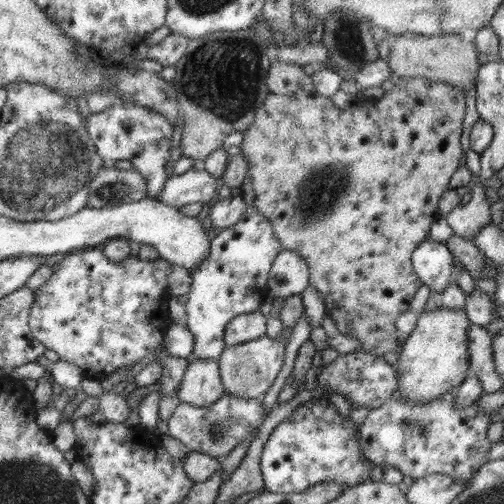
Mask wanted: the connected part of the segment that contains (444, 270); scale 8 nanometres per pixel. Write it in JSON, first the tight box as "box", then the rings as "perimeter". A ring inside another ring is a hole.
{"box":[411,235,457,293],"perimeter":[[[429,235],[414,249],[411,261],[420,283],[439,293],[449,286],[457,272],[454,255],[444,241],[429,238]]]}

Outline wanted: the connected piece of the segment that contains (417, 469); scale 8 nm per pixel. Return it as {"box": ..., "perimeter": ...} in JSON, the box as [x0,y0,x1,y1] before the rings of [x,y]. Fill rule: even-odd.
{"box":[359,390,491,481],"perimeter":[[[455,390],[424,404],[409,403],[396,392],[382,406],[369,410],[364,423],[359,427],[359,445],[370,463],[393,466],[414,481],[427,474],[443,474],[454,481],[462,481],[463,478],[471,478],[478,472],[481,464],[489,460],[491,442],[486,436],[489,423],[488,416],[474,404],[459,409],[455,403]]]}

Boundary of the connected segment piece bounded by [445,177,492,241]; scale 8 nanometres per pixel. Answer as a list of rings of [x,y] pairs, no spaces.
[[[474,177],[467,186],[472,193],[471,199],[466,205],[455,207],[445,219],[456,236],[460,234],[464,240],[474,241],[477,232],[491,222],[492,206],[480,180]]]

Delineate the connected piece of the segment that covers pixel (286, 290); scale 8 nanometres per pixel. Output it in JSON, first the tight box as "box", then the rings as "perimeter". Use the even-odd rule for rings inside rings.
{"box":[268,249,309,298],"perimeter":[[[282,249],[268,275],[268,293],[272,298],[300,295],[309,285],[308,263],[295,252]]]}

